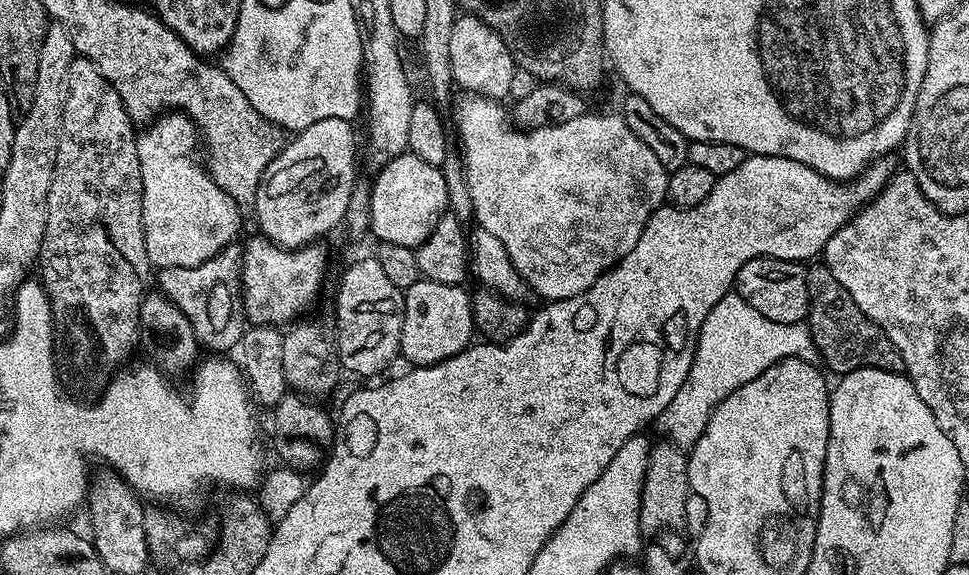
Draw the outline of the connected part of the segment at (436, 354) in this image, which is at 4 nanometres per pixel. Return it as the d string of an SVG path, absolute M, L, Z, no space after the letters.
M420 278L404 292L399 355L405 356L409 365L437 364L473 343L472 298L464 290L459 284L443 284Z

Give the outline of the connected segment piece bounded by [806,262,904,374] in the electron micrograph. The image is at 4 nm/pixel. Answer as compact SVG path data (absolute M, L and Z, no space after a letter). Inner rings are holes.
M823 262L816 263L811 265L813 268L809 267L807 269L808 319L806 323L819 359L828 363L829 369L827 368L827 371L843 374L853 372L859 368L877 368L887 372L904 372L902 358L896 347L890 342L890 338L886 338L884 331L870 318L866 318L866 314L862 314L862 310L858 310L858 302L854 302L854 298L850 298L850 294L846 294L846 290L838 282L838 278L834 278L834 274L830 274L827 264Z

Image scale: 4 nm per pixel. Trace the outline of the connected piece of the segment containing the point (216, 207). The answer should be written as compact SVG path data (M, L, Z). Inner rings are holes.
M175 110L157 116L137 135L136 145L138 146L138 162L142 174L142 222L144 223L144 241L146 242L149 265L155 266L157 269L169 268L170 266L198 266L202 262L214 258L225 246L237 239L236 231L240 228L241 205L236 204L234 198L230 198L230 194L226 194L226 190L222 190L222 186L218 186L214 182L214 178L210 178L207 167L201 161L199 164L195 160L196 148L198 152L198 133L195 122L189 116Z

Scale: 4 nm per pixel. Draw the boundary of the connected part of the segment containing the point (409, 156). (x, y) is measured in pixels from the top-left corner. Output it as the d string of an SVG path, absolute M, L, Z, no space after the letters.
M407 151L398 158L386 162L384 168L375 173L376 181L370 184L370 222L371 235L377 236L380 244L393 243L396 247L415 249L426 238L430 238L430 230L438 226L438 222L449 211L446 180L440 168L430 166L430 162L422 162L414 153Z

